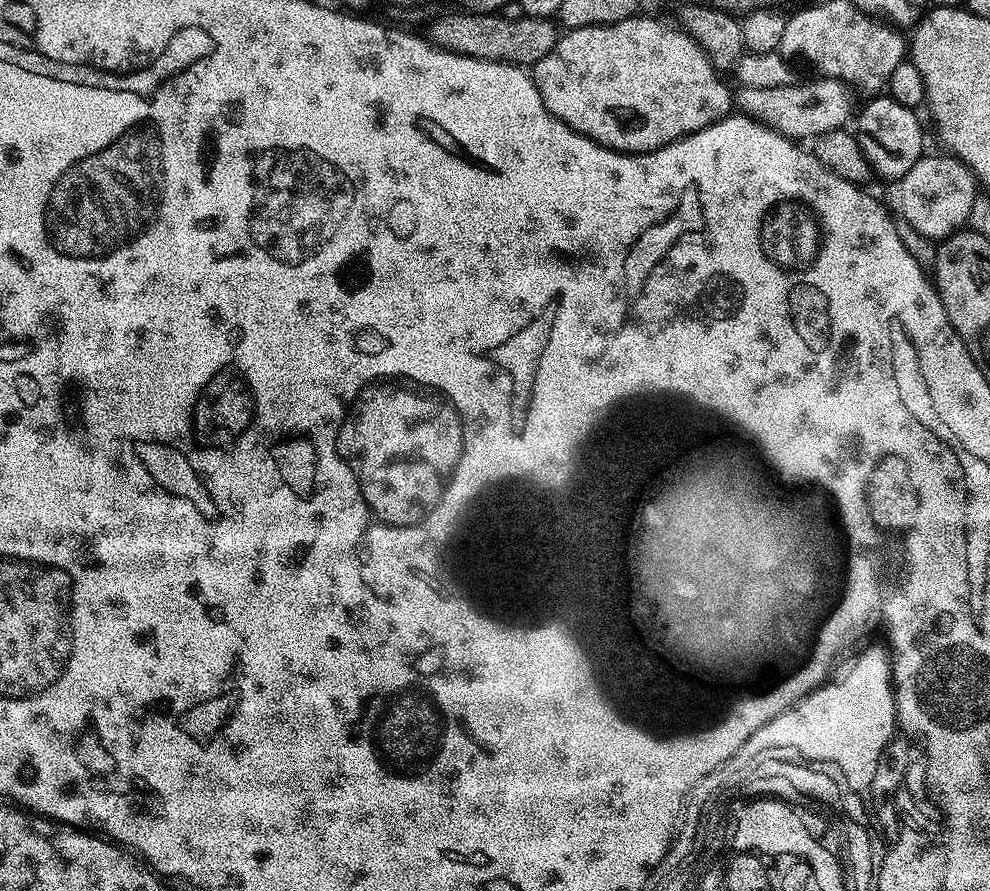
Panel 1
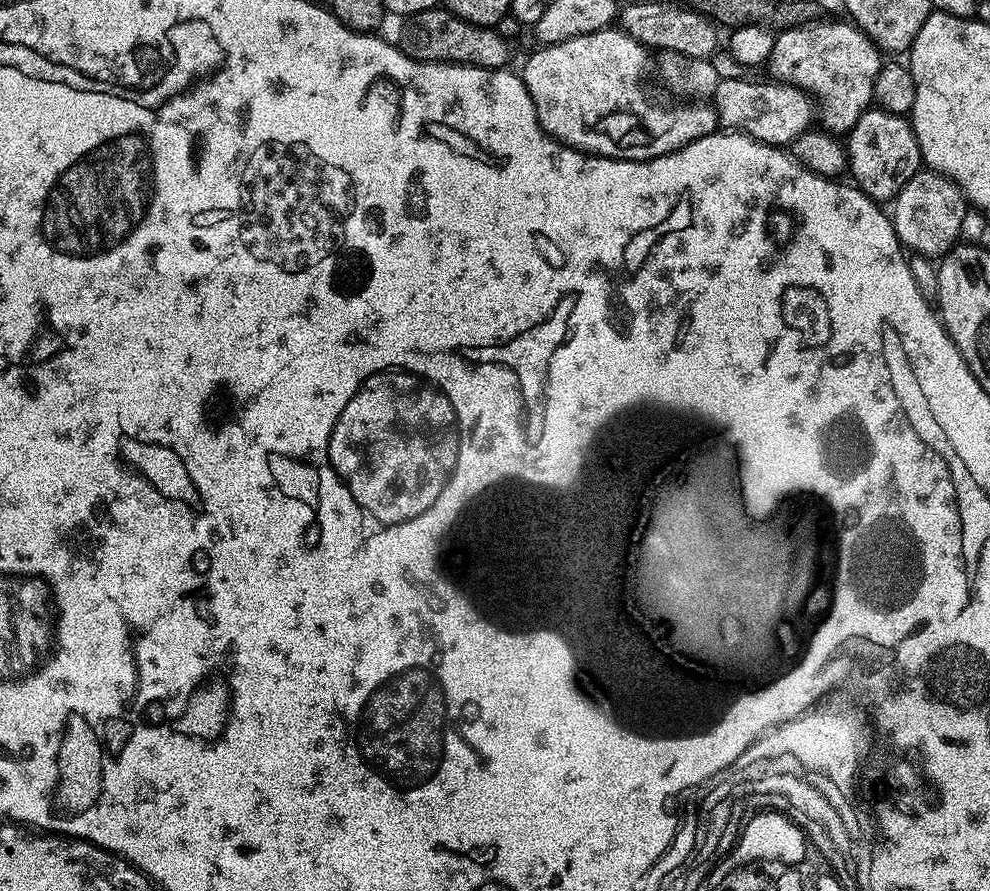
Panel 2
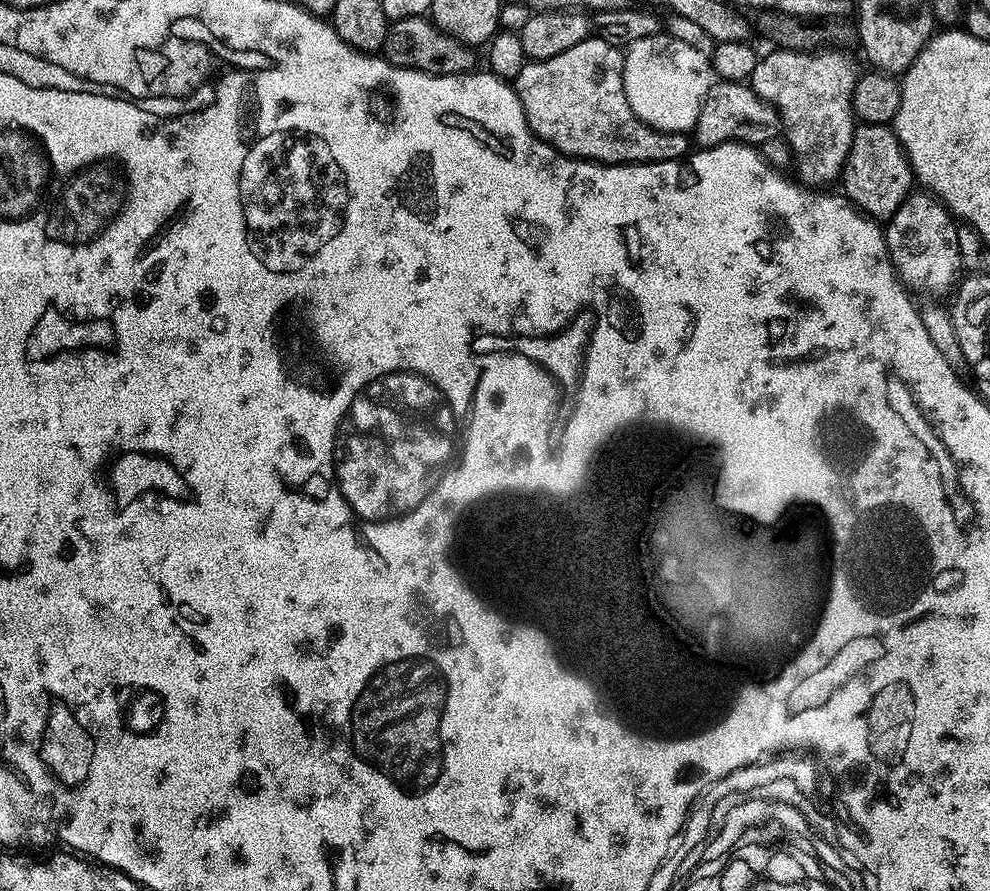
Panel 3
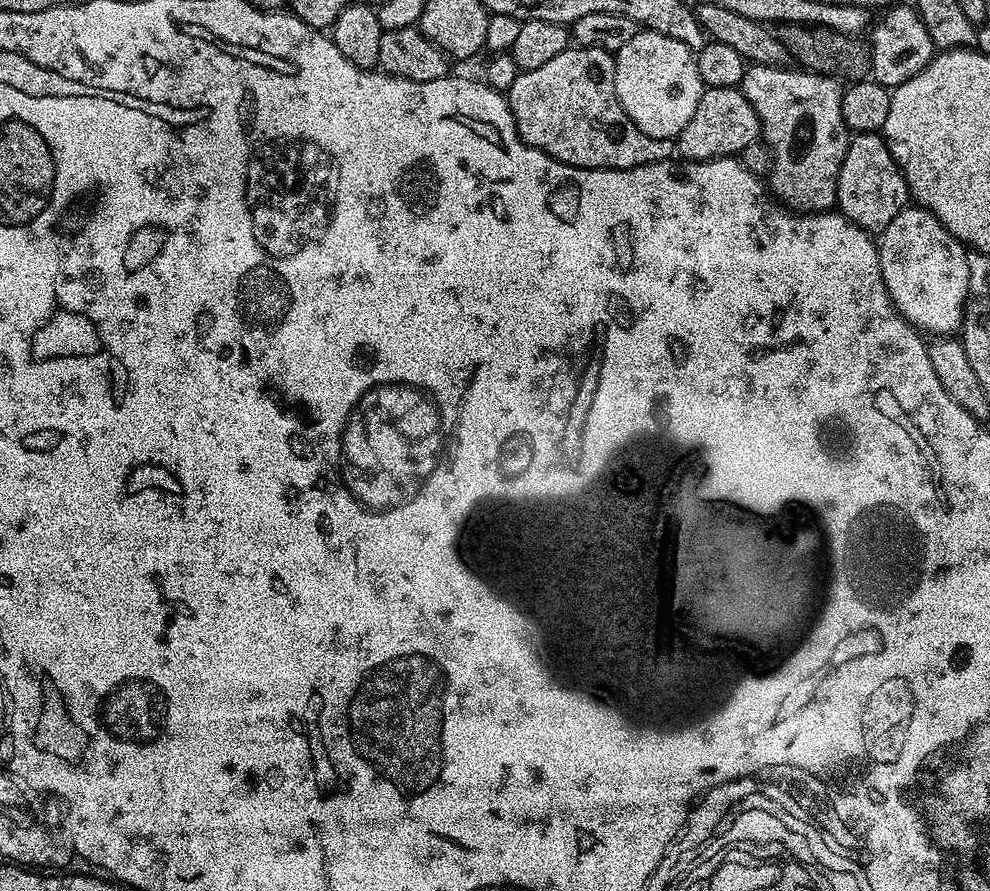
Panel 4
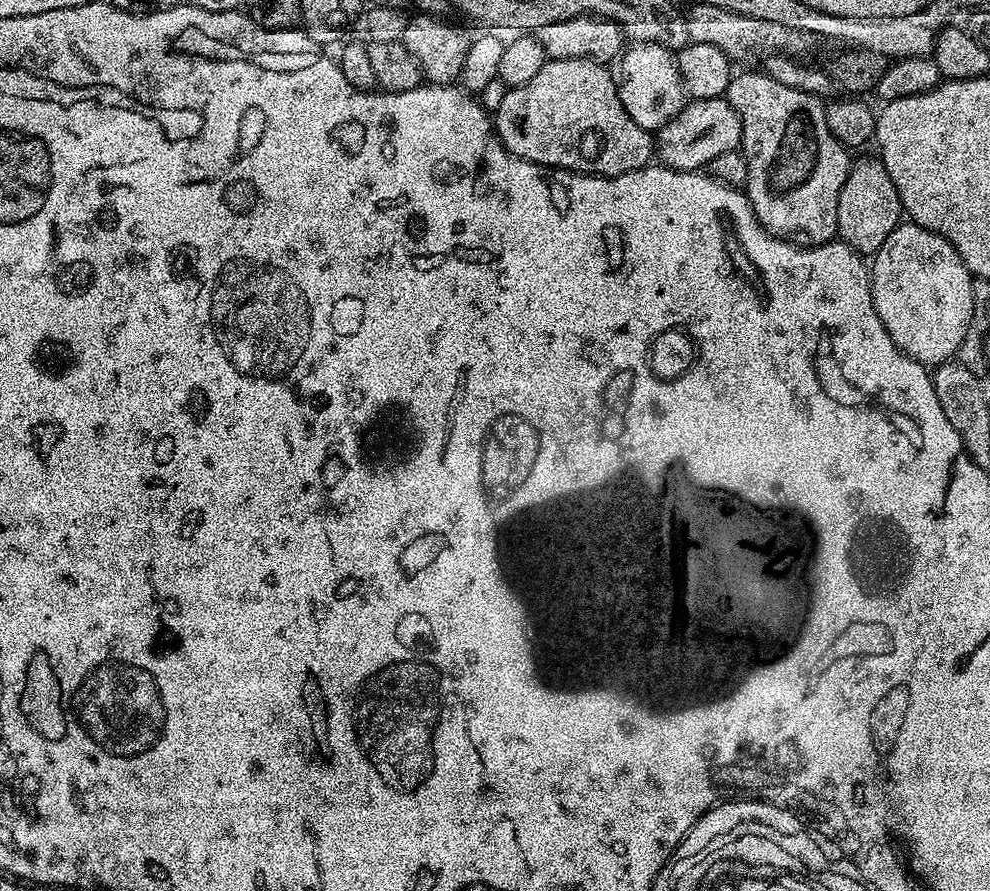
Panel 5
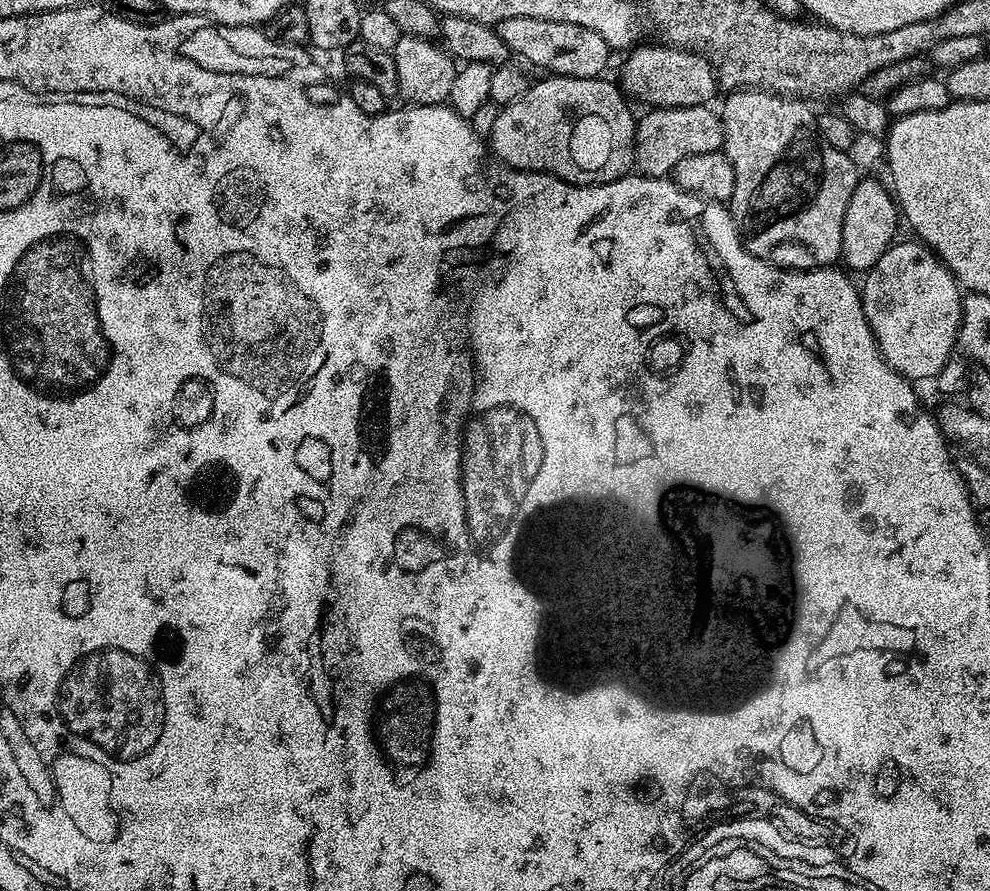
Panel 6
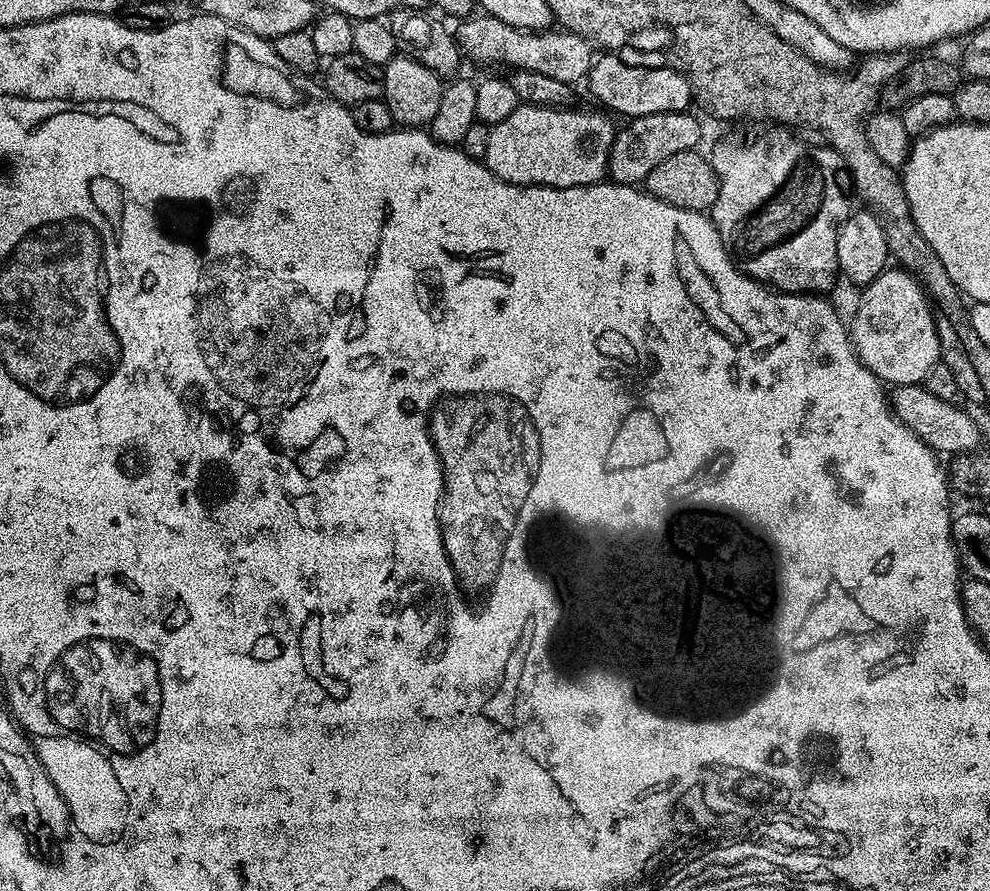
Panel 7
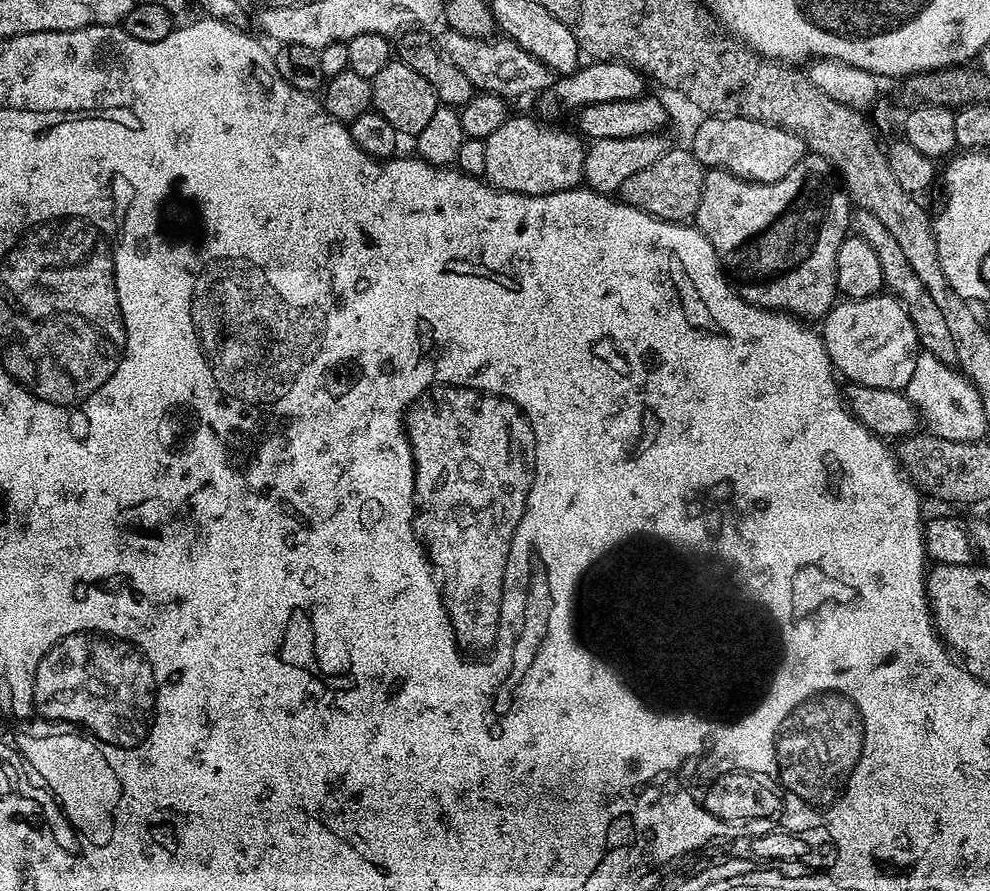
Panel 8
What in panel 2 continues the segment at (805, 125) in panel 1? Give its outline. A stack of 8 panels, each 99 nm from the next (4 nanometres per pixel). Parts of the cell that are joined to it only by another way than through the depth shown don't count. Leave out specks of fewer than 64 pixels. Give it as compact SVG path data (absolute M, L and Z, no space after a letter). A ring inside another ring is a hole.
M730 78L718 80L717 86L711 94L710 104L716 110L716 123L721 129L734 132L743 132L745 136L753 136L755 140L761 140L764 144L777 146L791 145L802 133L809 131L814 120L814 106L808 94L802 88L796 88L793 84L779 82L767 82L748 80L749 78Z

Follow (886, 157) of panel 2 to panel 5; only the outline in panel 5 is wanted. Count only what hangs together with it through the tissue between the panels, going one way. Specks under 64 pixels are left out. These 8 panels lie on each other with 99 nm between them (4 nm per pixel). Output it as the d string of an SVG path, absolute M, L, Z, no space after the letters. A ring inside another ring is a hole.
M875 155L862 157L857 164L855 161L848 169L846 186L842 186L838 198L836 231L839 239L850 245L861 256L871 258L901 222L900 195L890 179L890 174L886 174L884 163Z

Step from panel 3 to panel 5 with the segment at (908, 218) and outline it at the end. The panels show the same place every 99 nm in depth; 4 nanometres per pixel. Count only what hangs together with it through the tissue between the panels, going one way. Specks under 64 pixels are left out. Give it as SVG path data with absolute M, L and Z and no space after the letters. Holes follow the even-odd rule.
M901 222L870 260L872 301L890 338L919 364L947 364L964 347L974 314L973 275L942 234Z

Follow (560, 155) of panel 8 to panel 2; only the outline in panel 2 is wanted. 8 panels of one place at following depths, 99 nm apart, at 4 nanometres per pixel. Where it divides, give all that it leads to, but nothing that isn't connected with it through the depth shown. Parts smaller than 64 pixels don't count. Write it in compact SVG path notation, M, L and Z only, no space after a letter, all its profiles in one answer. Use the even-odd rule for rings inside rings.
M609 26L598 30L594 34L582 34L578 38L570 38L566 42L557 44L546 44L537 47L537 52L524 64L522 79L530 98L534 102L534 110L538 114L538 122L547 136L553 136L561 144L568 145L569 148L576 148L580 152L595 154L598 156L609 156L612 160L653 160L659 156L665 156L671 152L682 150L690 146L690 142L698 142L698 138L706 138L717 131L716 110L704 102L684 102L678 108L659 108L656 104L648 101L648 96L644 93L644 88L640 85L640 79L644 76L644 55L646 49L644 45L638 43L634 38L630 38L625 32L620 31L619 27Z

